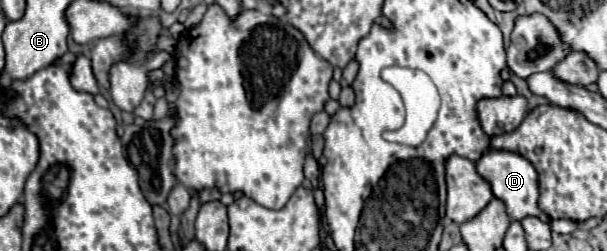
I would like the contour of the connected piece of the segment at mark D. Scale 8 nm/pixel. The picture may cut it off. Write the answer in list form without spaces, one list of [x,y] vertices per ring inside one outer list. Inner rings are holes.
[[[488,149],[476,161],[476,169],[492,185],[494,197],[498,197],[506,203],[510,219],[522,221],[524,217],[534,215],[534,217],[540,217],[546,223],[551,222],[551,219],[538,209],[538,175],[536,175],[534,165],[530,165],[530,161],[526,161],[526,157],[522,157],[518,153],[510,153],[510,151]]]

